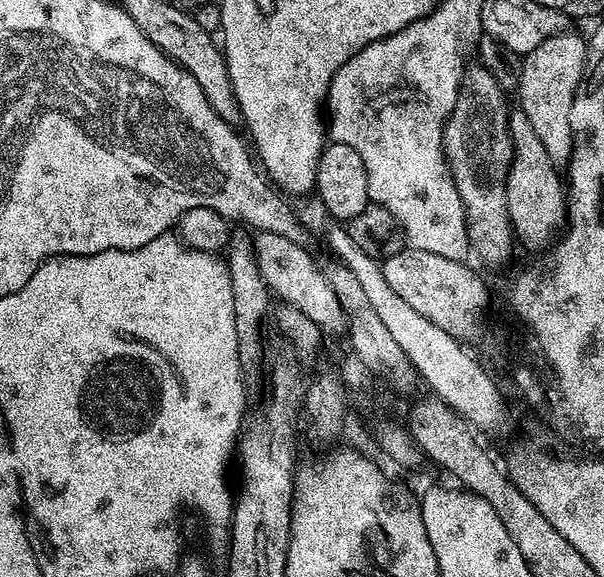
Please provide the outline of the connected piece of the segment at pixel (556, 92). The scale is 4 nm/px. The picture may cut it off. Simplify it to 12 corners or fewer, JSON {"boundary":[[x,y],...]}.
{"boundary":[[574,30],[522,57],[518,107],[557,166],[587,65]]}

